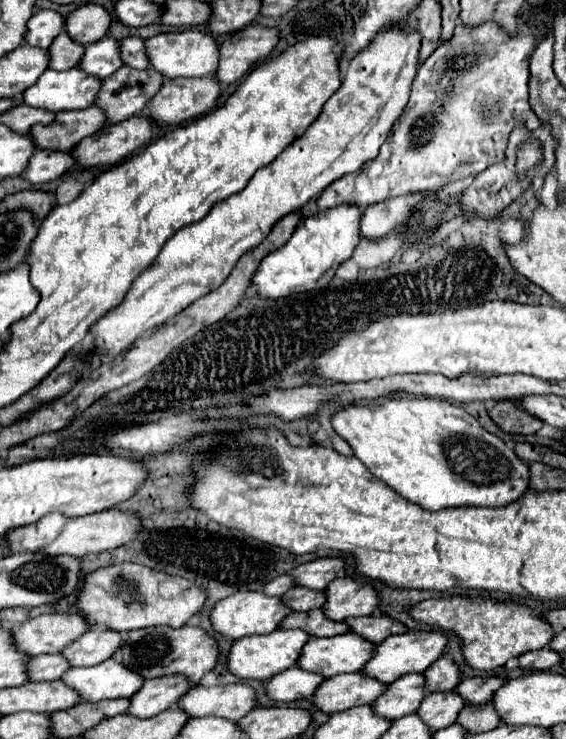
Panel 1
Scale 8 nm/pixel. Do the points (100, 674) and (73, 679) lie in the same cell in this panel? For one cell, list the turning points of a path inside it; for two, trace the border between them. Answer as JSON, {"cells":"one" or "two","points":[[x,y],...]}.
{"cells":"one","points":[[86,675]]}

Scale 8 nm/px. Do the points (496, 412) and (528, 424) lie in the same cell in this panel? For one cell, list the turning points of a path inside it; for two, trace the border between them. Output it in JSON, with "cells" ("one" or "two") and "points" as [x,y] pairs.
{"cells":"one","points":[[512,411]]}

